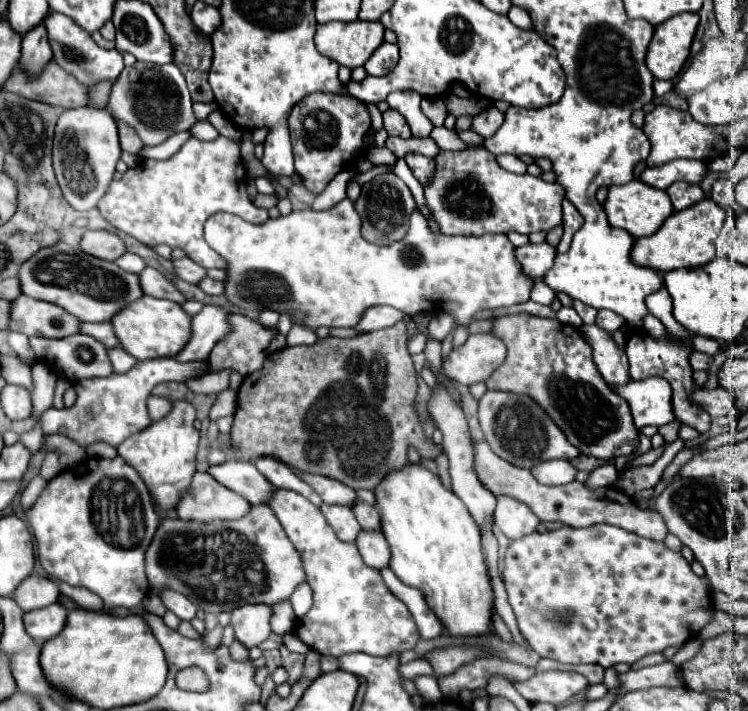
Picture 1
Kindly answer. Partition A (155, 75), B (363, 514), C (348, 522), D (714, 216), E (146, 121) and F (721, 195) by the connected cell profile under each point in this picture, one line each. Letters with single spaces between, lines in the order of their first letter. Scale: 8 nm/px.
A E
B
C
D
F

